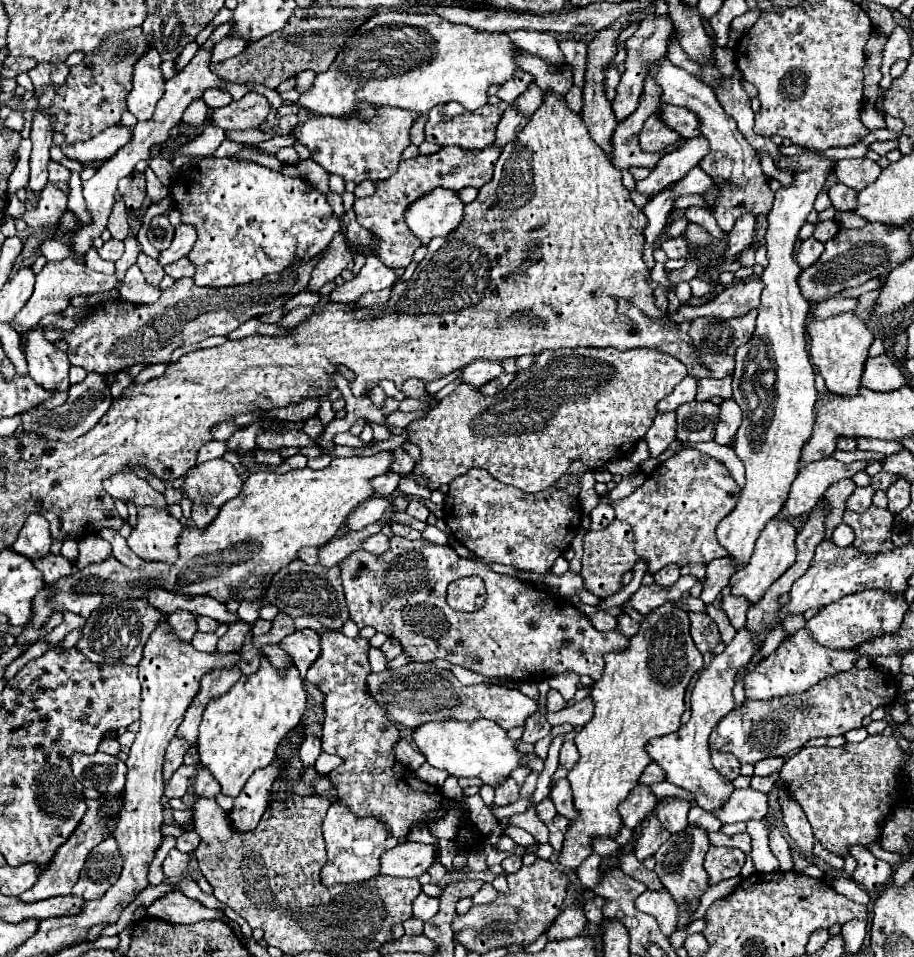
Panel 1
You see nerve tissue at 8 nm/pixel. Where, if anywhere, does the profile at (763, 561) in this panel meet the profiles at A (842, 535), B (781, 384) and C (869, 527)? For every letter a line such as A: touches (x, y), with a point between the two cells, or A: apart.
A: apart
B: touches (756, 540)
C: apart

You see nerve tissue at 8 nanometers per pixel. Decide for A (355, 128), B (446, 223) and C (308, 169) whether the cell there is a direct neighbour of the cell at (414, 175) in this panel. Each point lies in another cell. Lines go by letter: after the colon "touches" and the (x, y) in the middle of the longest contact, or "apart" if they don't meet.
A: touches (391, 175)
B: touches (414, 203)
C: apart

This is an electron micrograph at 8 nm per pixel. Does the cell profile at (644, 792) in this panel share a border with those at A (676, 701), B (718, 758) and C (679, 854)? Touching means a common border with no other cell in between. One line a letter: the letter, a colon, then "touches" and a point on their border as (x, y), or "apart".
A: touches (623, 801)
B: apart
C: apart

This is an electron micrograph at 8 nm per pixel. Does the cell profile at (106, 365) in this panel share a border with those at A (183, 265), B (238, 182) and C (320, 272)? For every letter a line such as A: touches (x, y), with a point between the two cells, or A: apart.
A: touches (184, 276)
B: touches (252, 281)
C: touches (312, 270)

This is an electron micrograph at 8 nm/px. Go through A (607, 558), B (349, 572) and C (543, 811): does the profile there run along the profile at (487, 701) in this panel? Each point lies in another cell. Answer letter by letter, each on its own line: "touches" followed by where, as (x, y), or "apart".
A: apart
B: touches (422, 661)
C: apart

